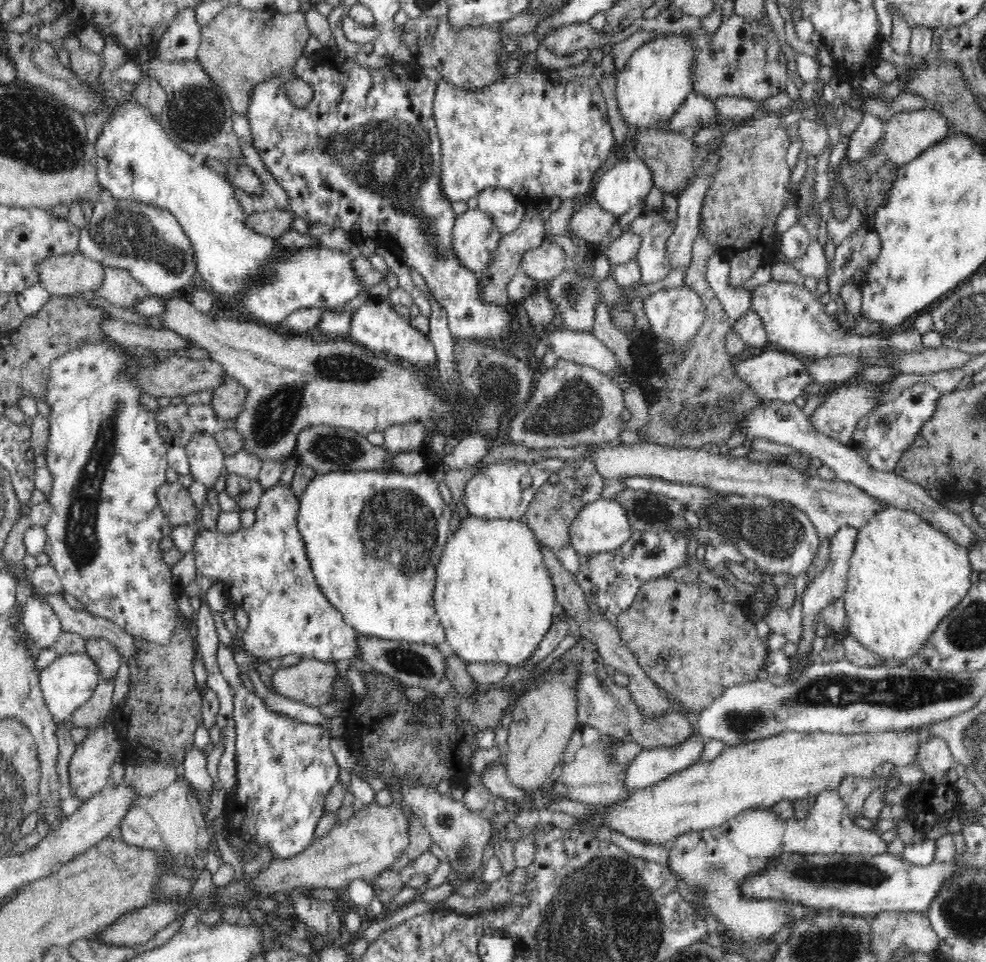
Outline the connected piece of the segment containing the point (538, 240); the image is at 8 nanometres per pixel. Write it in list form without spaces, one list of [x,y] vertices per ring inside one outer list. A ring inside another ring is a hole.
[[[526,216],[523,219],[522,224],[514,232],[510,234],[501,235],[501,238],[496,246],[496,250],[492,252],[490,259],[492,262],[488,264],[486,270],[478,272],[476,277],[478,277],[478,287],[480,287],[480,297],[482,301],[486,303],[494,303],[494,305],[502,305],[506,307],[513,304],[513,301],[509,298],[507,291],[508,283],[510,279],[520,270],[520,258],[524,256],[526,250],[532,250],[532,248],[538,248],[544,240],[544,234],[548,231],[547,222],[540,219],[538,216]]]

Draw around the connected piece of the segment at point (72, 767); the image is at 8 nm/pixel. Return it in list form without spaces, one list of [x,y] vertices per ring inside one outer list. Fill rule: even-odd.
[[[100,726],[81,742],[68,762],[68,779],[72,797],[88,800],[110,783],[112,764],[122,750],[118,736],[109,726]]]

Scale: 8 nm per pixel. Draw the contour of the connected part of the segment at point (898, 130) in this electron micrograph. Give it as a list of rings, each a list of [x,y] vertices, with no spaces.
[[[929,107],[917,111],[903,110],[898,114],[893,114],[884,123],[882,147],[884,147],[885,156],[889,161],[901,166],[918,158],[926,149],[939,144],[948,134],[946,118],[936,108]]]

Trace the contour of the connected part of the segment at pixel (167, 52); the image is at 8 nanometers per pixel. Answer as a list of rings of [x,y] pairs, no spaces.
[[[194,7],[183,8],[156,44],[153,57],[164,63],[196,60],[201,40],[200,30]]]

